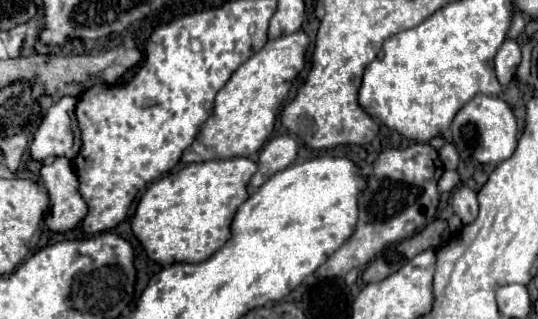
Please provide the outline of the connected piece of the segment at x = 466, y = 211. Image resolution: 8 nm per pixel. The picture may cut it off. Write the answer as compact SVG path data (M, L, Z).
M458 187L452 195L452 209L454 213L460 217L462 225L470 225L476 221L478 217L478 201L476 201L476 193L468 187Z

